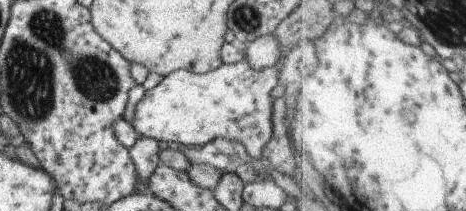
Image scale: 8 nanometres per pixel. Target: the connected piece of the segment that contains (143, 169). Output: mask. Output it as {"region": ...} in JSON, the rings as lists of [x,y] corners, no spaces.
{"region":[[[140,138],[129,147],[130,159],[137,171],[137,191],[132,194],[148,191],[149,175],[162,162],[158,155],[158,149],[158,142],[152,138]]]}

